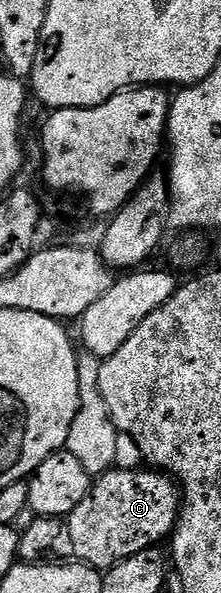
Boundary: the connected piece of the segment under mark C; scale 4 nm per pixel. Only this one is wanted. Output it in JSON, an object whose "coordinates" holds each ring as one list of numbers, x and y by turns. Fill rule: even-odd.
{"coordinates":[[152,467,138,469,111,468,93,480,86,499,74,507,64,517,37,517,30,527,20,535,20,561,40,563,45,559,59,559,64,563,83,563,93,569,107,571,118,563,138,555,138,551,159,546,160,540,171,538,176,522,180,520,182,508,182,490,167,472]]}

